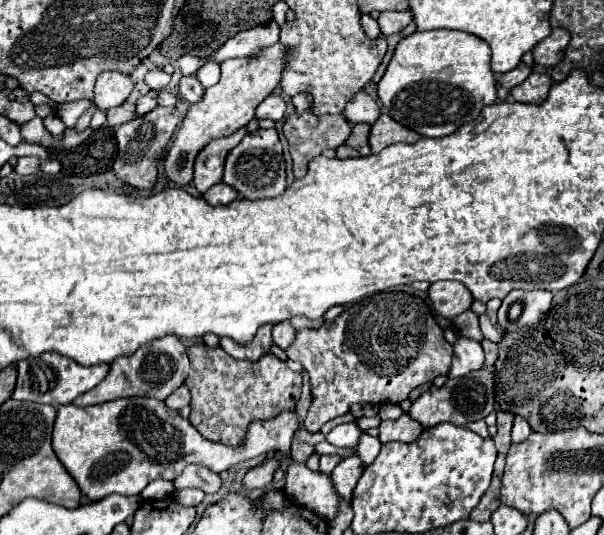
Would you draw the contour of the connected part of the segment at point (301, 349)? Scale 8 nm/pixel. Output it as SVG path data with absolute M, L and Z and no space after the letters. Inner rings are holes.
M382 292L348 306L334 322L324 322L316 330L298 330L286 356L300 362L310 374L312 404L304 418L304 428L308 432L318 432L328 420L346 414L352 404L400 404L416 386L432 382L440 374L446 376L450 372L454 348L446 342L442 328L436 324L422 298L402 292Z

